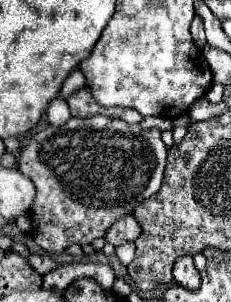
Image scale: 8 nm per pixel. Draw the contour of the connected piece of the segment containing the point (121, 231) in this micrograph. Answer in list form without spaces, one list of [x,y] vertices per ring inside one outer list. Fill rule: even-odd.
[[[127,213],[127,215],[123,215],[121,219],[117,219],[117,221],[113,223],[113,227],[105,233],[105,241],[113,243],[113,245],[117,247],[117,245],[123,245],[123,243],[127,243],[127,241],[135,241],[135,239],[139,237],[139,233],[141,233],[139,223],[135,221],[133,215]]]

